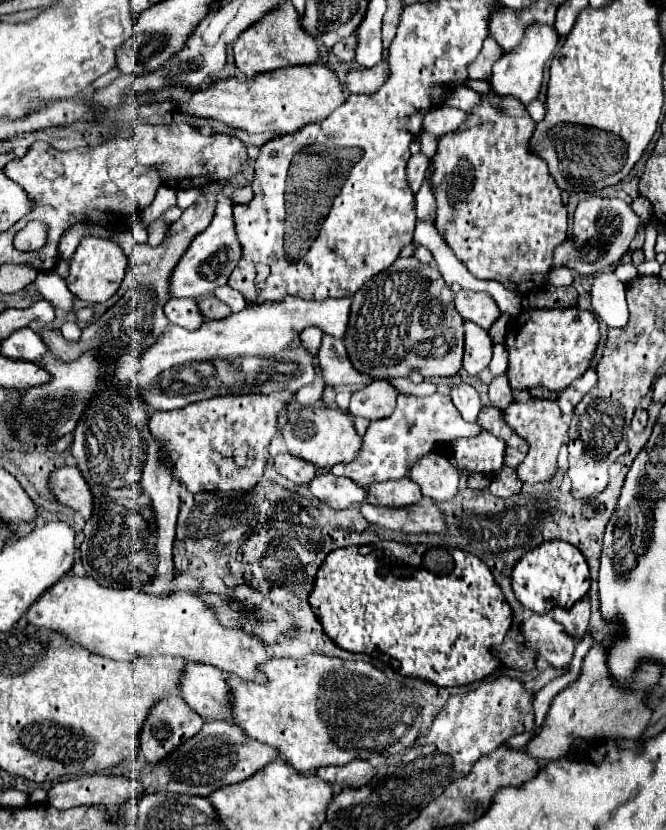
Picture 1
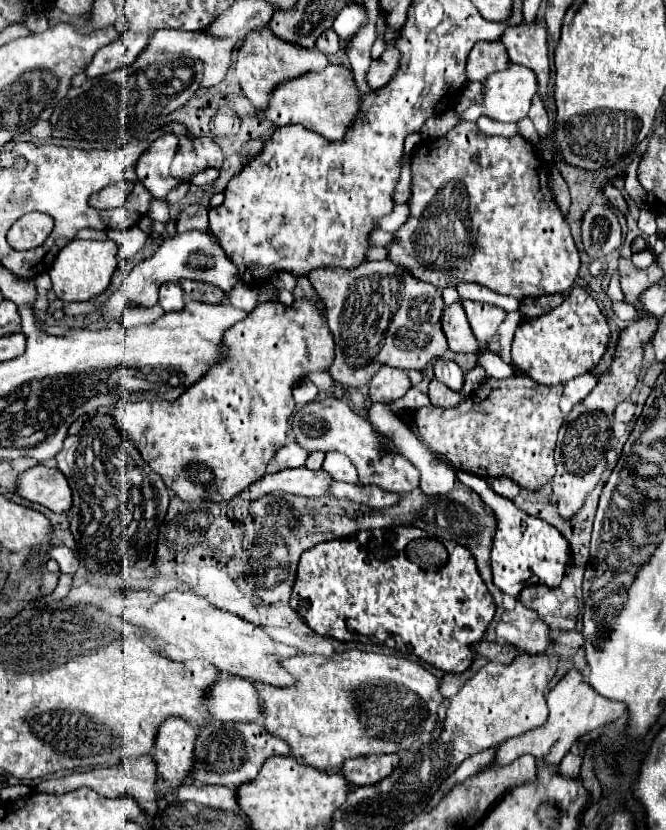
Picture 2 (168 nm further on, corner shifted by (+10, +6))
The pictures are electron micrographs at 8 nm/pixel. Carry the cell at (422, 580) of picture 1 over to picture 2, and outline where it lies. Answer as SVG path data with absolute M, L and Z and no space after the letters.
M409 526L359 532L353 538L321 542L307 550L299 560L291 608L321 636L363 644L377 640L403 654L415 654L449 674L461 674L473 664L471 646L483 638L495 616L493 596L477 572L473 554L457 542L441 542Z

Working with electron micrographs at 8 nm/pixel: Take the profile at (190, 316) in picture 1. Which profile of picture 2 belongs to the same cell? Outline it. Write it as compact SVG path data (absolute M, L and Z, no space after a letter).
M165 284L159 290L159 306L165 312L175 312L175 310L183 310L185 300L183 300L183 290L179 284Z

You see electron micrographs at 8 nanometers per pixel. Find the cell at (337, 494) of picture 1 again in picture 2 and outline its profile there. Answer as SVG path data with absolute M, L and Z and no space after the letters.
M289 468L275 474L265 474L259 482L249 486L249 498L261 498L267 492L289 492L307 498L321 498L329 494L333 478L325 470Z

